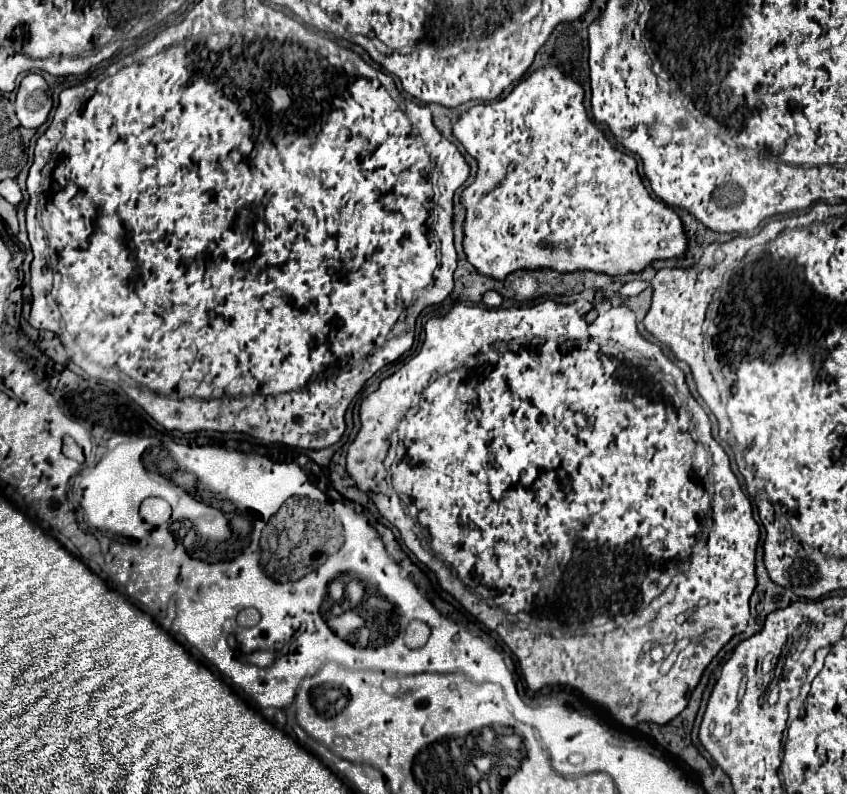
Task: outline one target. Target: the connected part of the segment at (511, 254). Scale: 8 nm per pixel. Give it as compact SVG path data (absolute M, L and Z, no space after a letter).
M548 65L534 71L528 79L518 83L512 93L500 101L492 103L478 103L470 107L460 119L452 125L452 135L464 145L464 149L478 161L478 173L472 185L468 185L462 191L462 205L466 211L464 217L464 253L466 259L474 265L474 269L490 279L504 281L508 275L516 271L536 271L536 269L552 269L558 273L574 273L574 271L594 271L604 275L628 275L628 273L640 273L644 271L652 261L658 259L680 259L686 255L688 249L688 237L684 231L684 223L678 217L678 213L668 207L666 203L656 201L648 189L642 183L642 177L638 173L636 159L632 155L626 155L618 151L604 135L604 131L588 117L584 107L584 87L568 77L562 69Z

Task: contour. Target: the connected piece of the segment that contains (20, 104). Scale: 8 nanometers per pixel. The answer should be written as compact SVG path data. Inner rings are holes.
M30 73L22 79L14 107L24 127L40 127L48 119L54 105L48 93L50 87L40 73Z

